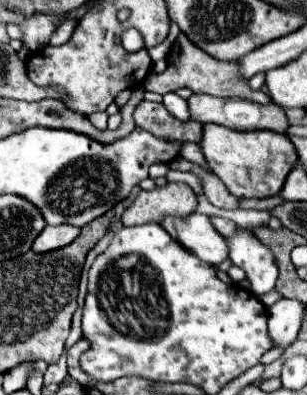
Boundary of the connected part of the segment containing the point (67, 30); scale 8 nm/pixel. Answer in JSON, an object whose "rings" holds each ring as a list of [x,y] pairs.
{"rings":[[[67,20],[67,22],[63,22],[63,26],[59,26],[59,30],[55,30],[55,34],[51,36],[51,42],[49,42],[49,44],[59,46],[59,44],[63,44],[63,42],[69,42],[71,36],[73,36],[73,32],[75,32],[75,26],[77,26],[77,20]]]}

